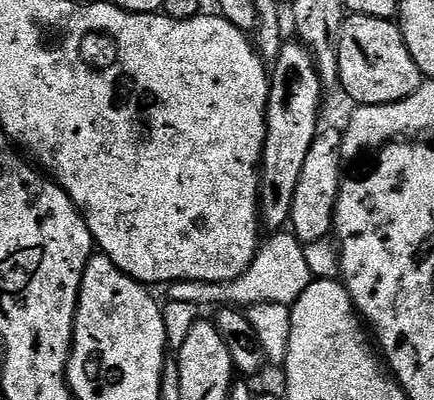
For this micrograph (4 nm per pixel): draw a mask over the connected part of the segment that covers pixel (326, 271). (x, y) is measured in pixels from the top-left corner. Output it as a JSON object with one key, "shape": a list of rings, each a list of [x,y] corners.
{"shape":[[[279,231],[269,243],[258,250],[255,260],[247,271],[229,281],[176,281],[169,286],[169,295],[177,303],[185,305],[230,305],[233,307],[248,307],[261,302],[285,305],[301,297],[303,291],[315,279],[334,278],[339,271],[339,257],[336,250],[328,244],[328,240],[315,242],[308,248],[291,231]]]}

